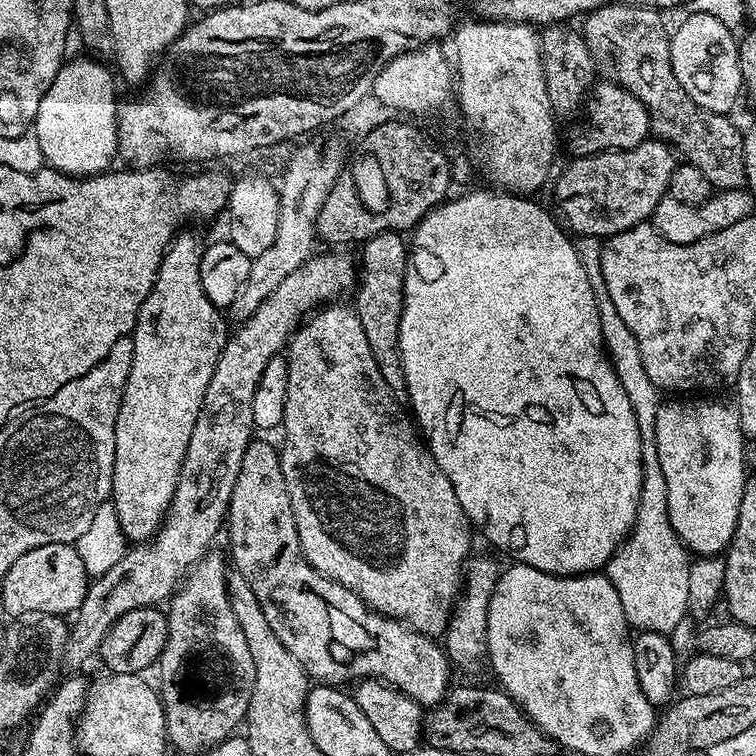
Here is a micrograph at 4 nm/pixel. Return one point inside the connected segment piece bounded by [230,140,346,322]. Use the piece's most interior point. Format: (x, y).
(311, 172)

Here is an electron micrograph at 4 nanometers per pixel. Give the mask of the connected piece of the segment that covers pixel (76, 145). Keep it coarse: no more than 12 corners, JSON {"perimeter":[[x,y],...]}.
{"perimeter":[[72,58],[38,102],[47,167],[99,176],[113,167],[116,80]]}

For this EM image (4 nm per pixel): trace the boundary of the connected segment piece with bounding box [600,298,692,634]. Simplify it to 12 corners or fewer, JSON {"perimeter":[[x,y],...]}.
{"perimeter":[[614,302],[608,358],[634,406],[644,463],[636,523],[608,560],[636,632],[689,615],[692,560],[658,466],[662,396]]}

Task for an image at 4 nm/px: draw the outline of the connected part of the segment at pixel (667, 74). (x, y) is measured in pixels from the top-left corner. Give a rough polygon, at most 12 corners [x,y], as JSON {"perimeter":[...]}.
{"perimeter":[[634,2],[596,8],[582,35],[605,80],[713,189],[743,188],[744,137],[672,69],[669,29]]}

